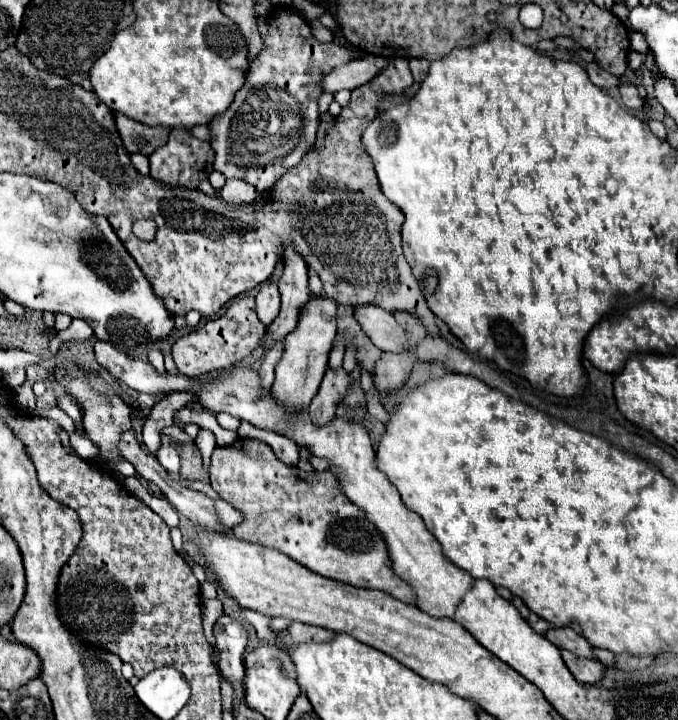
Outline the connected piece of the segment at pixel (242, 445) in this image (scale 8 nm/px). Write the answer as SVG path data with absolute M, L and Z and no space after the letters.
M238 439L234 445L228 447L216 447L212 453L212 465L210 465L210 483L212 489L228 501L234 509L238 509L244 515L244 521L238 523L232 531L240 539L256 539L258 543L278 549L296 563L304 565L312 573L324 575L328 579L336 579L340 583L360 587L360 589L380 589L394 599L400 599L404 603L414 603L414 593L408 583L398 579L388 561L386 545L380 533L376 533L376 527L368 523L364 517L364 511L360 511L356 505L352 505L344 493L340 493L336 477L332 473L304 473L298 467L290 467L282 463L272 449L256 439Z

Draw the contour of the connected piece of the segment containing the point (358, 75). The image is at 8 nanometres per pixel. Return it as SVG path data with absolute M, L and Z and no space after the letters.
M366 55L364 59L354 59L350 63L344 63L336 69L332 69L328 75L324 75L320 87L324 93L336 93L340 89L356 89L364 85L368 79L372 79L382 67L386 65L384 57Z

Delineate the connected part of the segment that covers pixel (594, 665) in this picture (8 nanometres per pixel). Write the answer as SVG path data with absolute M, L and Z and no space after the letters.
M566 649L560 651L562 653L562 659L566 663L566 667L570 669L570 673L574 675L576 681L580 683L596 683L602 679L602 673L604 673L604 665L596 659L586 659L586 657L578 657Z

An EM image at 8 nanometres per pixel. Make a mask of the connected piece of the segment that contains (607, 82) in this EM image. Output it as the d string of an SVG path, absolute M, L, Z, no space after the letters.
M588 63L586 71L588 71L590 81L592 81L596 87L602 87L602 89L618 87L618 79L616 79L612 73L608 73L608 71L604 71L602 67L598 67L596 63Z

